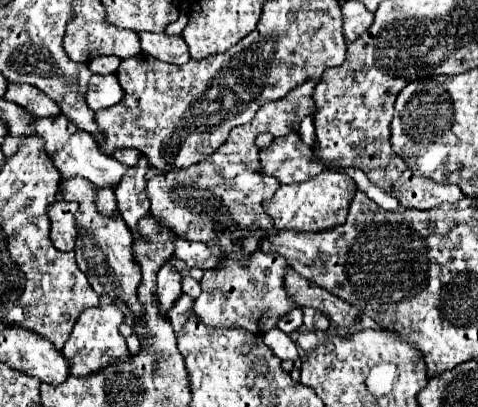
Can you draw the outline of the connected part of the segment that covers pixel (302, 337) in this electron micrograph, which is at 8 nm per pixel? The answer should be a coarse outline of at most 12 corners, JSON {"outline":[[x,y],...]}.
{"outline":[[314,331],[300,332],[297,345],[311,351],[319,345]]}

